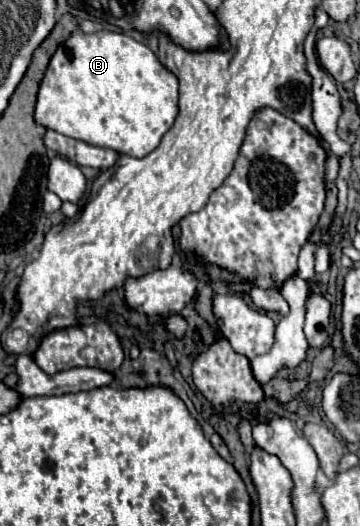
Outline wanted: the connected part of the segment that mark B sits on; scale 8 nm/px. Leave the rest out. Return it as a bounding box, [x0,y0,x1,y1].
[34,31,178,157]

